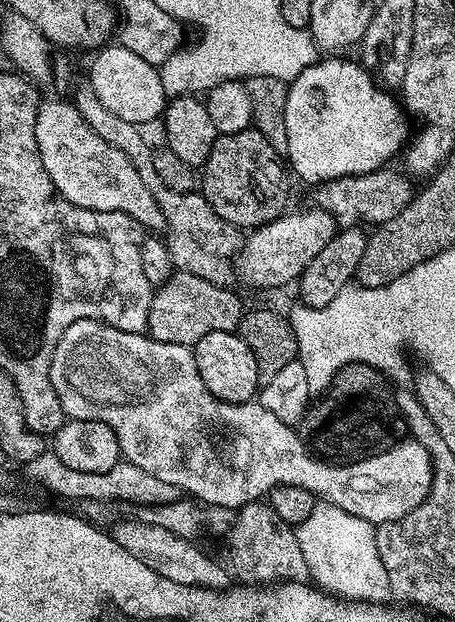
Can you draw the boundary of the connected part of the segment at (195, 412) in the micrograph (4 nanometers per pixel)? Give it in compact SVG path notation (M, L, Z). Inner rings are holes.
M83 318L70 328L66 328L60 334L54 348L54 356L50 364L50 384L60 401L60 407L64 409L65 415L69 419L77 418L78 420L98 420L110 428L114 428L114 436L118 436L118 448L120 449L123 461L137 465L145 472L150 472L155 479L163 480L167 484L176 485L185 495L191 496L197 502L203 502L206 506L221 506L230 511L237 511L240 507L250 504L251 502L261 501L270 493L275 486L301 486L306 488L306 492L315 494L317 499L325 503L342 508L350 512L350 516L358 516L362 520L373 524L382 522L393 522L418 508L422 500L432 487L432 468L434 465L433 455L428 453L428 449L422 443L415 440L397 440L386 452L378 452L378 456L363 458L357 462L345 462L343 464L333 464L315 454L304 445L303 438L293 427L287 426L274 412L266 412L264 405L259 400L250 402L223 402L214 397L208 391L206 384L202 384L202 376L198 372L195 353L191 349L184 347L182 344L166 344L162 340L149 338L147 333L135 334L134 332L120 331L116 327L108 326L98 318Z

